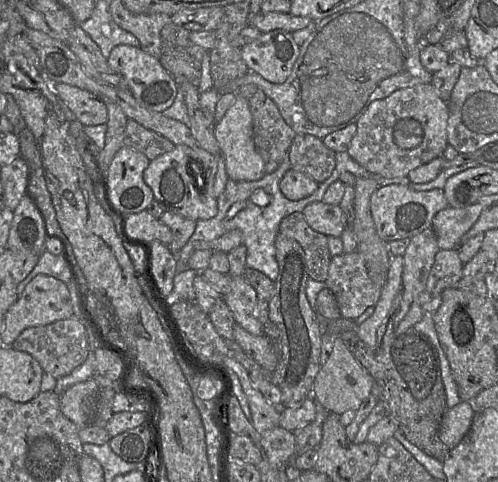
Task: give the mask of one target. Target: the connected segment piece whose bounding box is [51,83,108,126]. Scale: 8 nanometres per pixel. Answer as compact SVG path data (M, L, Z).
M65 83L51 84L54 93L84 126L106 124L108 110L104 101L93 93Z

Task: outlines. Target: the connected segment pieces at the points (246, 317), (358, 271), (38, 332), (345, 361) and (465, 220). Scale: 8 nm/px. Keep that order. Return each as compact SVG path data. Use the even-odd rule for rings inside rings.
M231 276L231 290L222 296L237 324L252 335L265 336L263 326L256 318L256 291L243 276Z
M358 251L332 257L325 284L336 299L341 317L351 320L356 320L368 307L374 307L381 293L369 278L364 259Z
M71 317L48 325L25 329L13 342L12 348L30 354L40 364L44 373L59 379L69 375L85 362L89 352L89 336L84 323Z
M334 337L333 349L328 360L320 367L314 380L312 397L319 401L328 413L341 415L348 410L356 411L371 394L373 377L355 359L346 343L340 337Z
M477 202L463 208L447 208L436 213L431 228L440 249L457 249L463 236L478 220L482 205Z

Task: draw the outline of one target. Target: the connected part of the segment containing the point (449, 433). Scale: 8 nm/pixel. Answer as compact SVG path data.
M463 401L446 410L439 427L439 437L448 448L455 448L464 438L475 413L473 405Z

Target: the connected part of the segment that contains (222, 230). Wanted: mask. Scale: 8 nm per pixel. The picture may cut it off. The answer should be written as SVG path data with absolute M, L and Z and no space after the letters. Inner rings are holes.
M347 151L336 152L335 168L325 181L319 184L318 188L308 197L298 201L287 199L280 190L280 180L283 175L291 169L289 152L280 166L272 173L266 174L263 178L253 181L234 181L228 179L223 192L217 197L218 213L211 219L197 220L195 231L178 252L174 253L180 262L187 263L190 269L202 272L209 266L209 261L213 255L210 249L195 250L194 242L199 240L212 241L233 229L239 229L243 233L243 244L247 248L246 266L264 273L268 278L275 282L278 277L279 267L275 257L275 239L279 234L281 220L294 212L303 212L304 208L316 201L322 201L327 188L343 172L349 172L356 177L370 178L370 172L355 162Z

